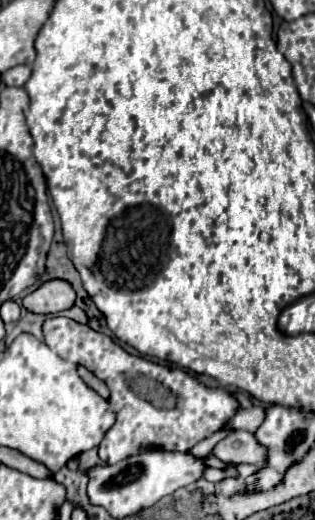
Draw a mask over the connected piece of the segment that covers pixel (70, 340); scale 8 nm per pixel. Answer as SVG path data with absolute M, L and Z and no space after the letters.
M47 315L43 323L43 337L47 347L59 357L83 365L107 383L111 391L109 403L117 421L105 433L99 445L99 457L109 465L143 451L151 451L153 447L185 453L201 439L219 431L239 407L229 391L207 387L181 367L173 369L139 355L129 355L123 347L113 343L109 335L93 331L89 325L81 325L69 317Z

